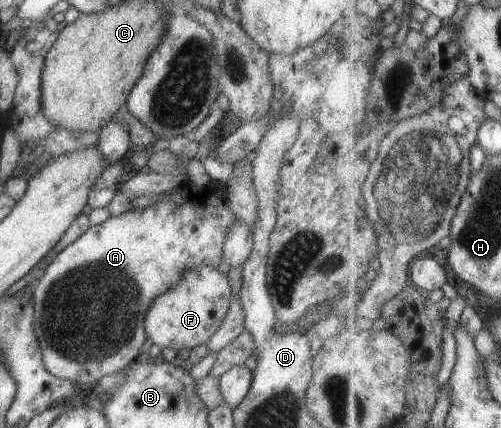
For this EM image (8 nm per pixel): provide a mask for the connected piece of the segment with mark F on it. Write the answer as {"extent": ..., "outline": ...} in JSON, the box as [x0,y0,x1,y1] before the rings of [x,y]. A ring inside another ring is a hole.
{"extent":[143,265,230,348],"outline":[[[211,265],[191,267],[180,274],[180,279],[160,292],[147,307],[143,317],[143,328],[148,344],[161,348],[193,348],[206,343],[222,323],[228,304],[230,289],[227,277]]]}

